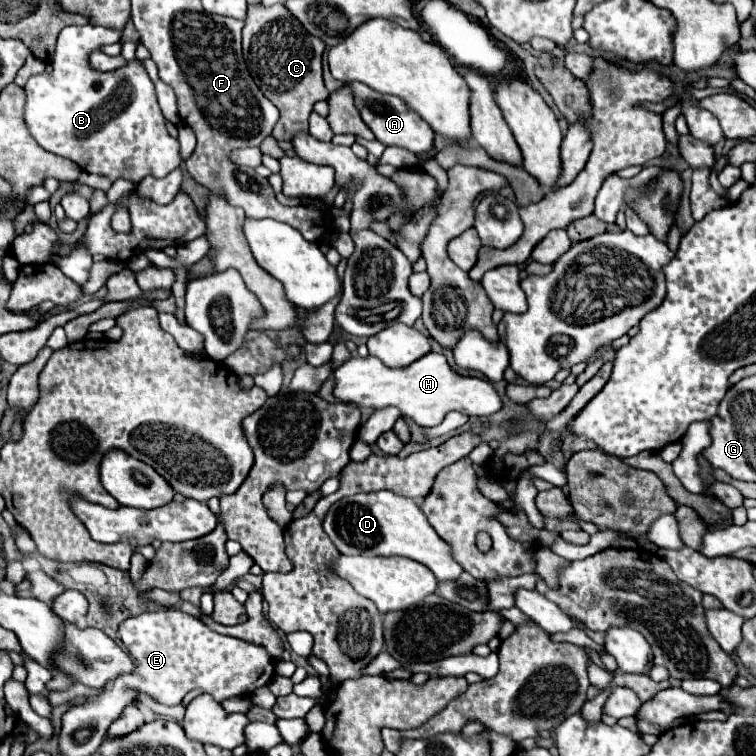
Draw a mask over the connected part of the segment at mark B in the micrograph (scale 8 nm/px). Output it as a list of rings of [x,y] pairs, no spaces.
[[[92,24],[66,26],[58,36],[52,72],[32,76],[24,86],[28,96],[24,120],[32,136],[44,150],[74,160],[84,172],[104,174],[112,182],[116,178],[140,182],[146,174],[152,174],[154,178],[164,178],[168,172],[182,164],[182,158],[178,152],[178,140],[172,138],[164,126],[164,116],[158,106],[154,82],[148,78],[146,70],[140,66],[138,60],[132,60],[124,68],[118,68],[114,72],[98,72],[90,64],[90,54],[106,44],[118,42],[120,34],[120,30]]]

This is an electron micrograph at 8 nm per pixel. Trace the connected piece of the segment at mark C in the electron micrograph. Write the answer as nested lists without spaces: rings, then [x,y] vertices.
[[[250,4],[244,22],[242,46],[246,66],[264,96],[280,110],[280,120],[272,134],[280,142],[290,142],[296,134],[308,132],[312,106],[318,100],[326,100],[330,94],[322,80],[322,54],[326,46],[320,38],[308,34],[284,4]]]

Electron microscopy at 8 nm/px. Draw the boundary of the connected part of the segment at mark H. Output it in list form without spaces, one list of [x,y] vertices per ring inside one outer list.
[[[428,352],[404,368],[388,368],[374,356],[352,356],[334,370],[334,396],[358,408],[382,410],[394,406],[404,418],[412,418],[418,426],[436,426],[450,410],[458,410],[466,416],[490,416],[502,406],[500,396],[488,380],[452,372],[446,358],[436,352]]]

